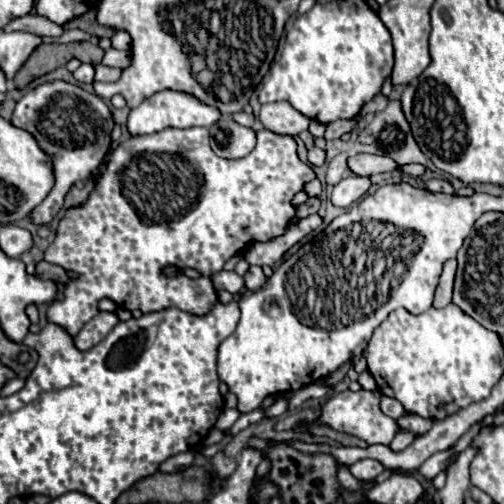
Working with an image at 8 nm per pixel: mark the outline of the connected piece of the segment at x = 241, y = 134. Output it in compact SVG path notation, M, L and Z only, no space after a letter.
M223 116L211 126L211 148L221 158L243 158L255 148L255 132Z

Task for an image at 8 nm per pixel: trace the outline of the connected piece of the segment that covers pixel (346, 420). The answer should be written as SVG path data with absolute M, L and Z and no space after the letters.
M345 390L337 396L333 396L325 406L323 406L323 414L317 420L319 424L329 424L331 428L345 432L345 434L353 434L361 440L365 440L367 444L389 444L393 440L393 434L397 432L397 422L389 416L385 416L379 408L379 400L381 400L381 392L367 392L367 390L359 390L359 392L351 392Z

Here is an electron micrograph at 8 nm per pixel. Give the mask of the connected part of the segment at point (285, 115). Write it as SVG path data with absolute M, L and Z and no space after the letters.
M285 100L283 102L263 104L259 120L263 122L263 126L267 130L277 132L277 134L287 134L287 136L297 136L299 132L307 130L307 126L311 122L307 116L303 116L301 112L297 112Z

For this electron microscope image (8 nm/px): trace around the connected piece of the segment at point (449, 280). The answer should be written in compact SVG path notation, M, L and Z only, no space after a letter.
M447 260L447 262L445 262L445 266L443 266L441 282L439 282L439 286L437 286L437 292L435 292L435 300L433 300L433 306L435 306L435 308L443 308L443 306L451 304L455 270L457 270L457 260Z

